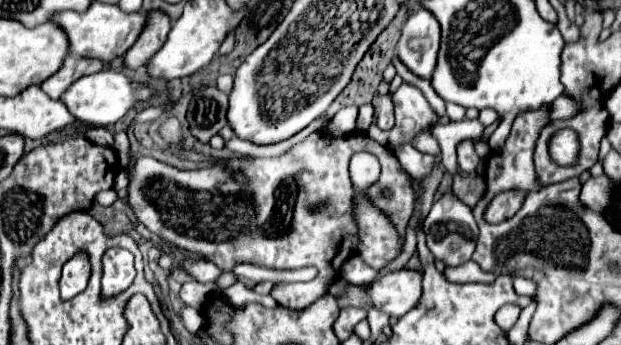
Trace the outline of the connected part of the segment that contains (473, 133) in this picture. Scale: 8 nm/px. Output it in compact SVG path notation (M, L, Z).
M463 119L463 121L451 121L446 125L436 125L435 129L431 131L431 135L435 135L437 137L437 141L439 141L439 145L441 145L441 163L443 163L443 167L451 173L453 176L453 185L452 192L457 196L457 193L453 191L455 187L457 187L457 179L459 177L463 177L459 175L459 169L457 169L457 157L455 157L455 147L463 141L463 139L479 139L481 135L483 135L483 125L477 121L477 119Z

